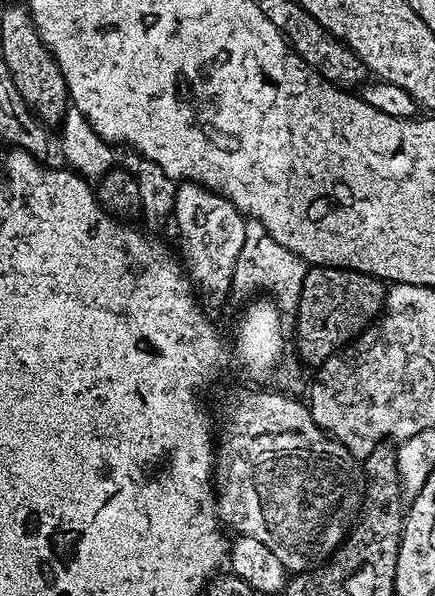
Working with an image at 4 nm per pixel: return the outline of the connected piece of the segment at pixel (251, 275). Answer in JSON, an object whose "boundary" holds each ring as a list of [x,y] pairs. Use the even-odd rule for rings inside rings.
{"boundary":[[[247,219],[245,224],[244,245],[236,260],[236,269],[233,273],[231,297],[247,301],[259,294],[267,294],[282,311],[283,315],[290,316],[295,313],[299,305],[302,282],[309,269],[309,263],[284,248],[272,239],[257,219]]]}

